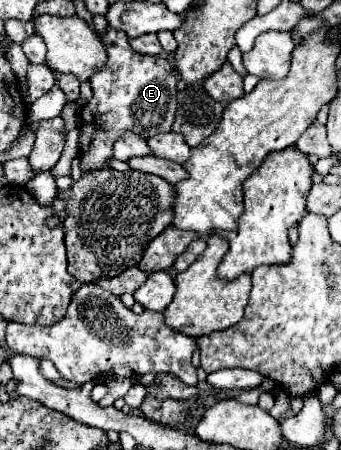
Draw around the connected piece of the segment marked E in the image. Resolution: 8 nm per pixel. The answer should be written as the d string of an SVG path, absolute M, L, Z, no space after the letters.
M107 27L101 35L101 41L107 49L107 65L97 71L89 81L93 89L91 99L91 113L81 115L83 127L79 135L79 167L81 173L97 171L109 167L113 157L113 145L125 131L131 131L143 139L155 137L159 131L171 131L175 109L177 109L177 81L179 75L175 73L169 59L157 55L139 55L135 53L129 43L127 35L119 29Z

